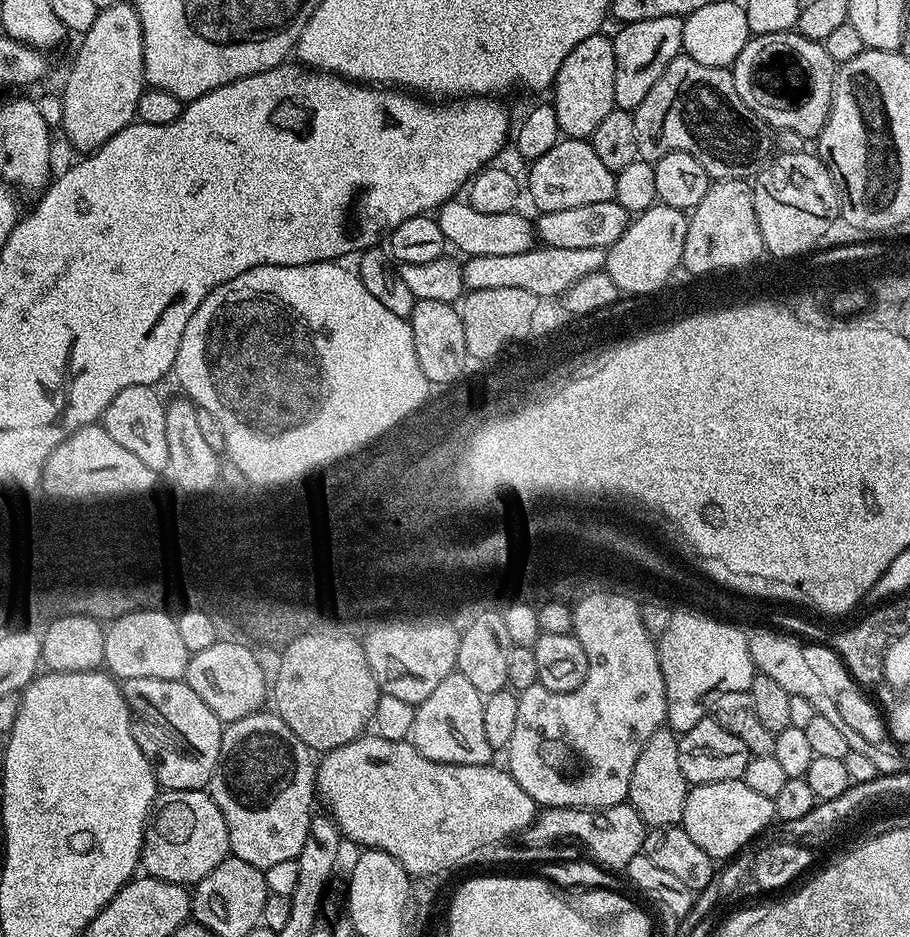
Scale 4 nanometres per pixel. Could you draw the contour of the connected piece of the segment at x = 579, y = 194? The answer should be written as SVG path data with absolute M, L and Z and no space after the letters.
M562 138L546 154L531 161L528 172L526 196L532 199L537 213L550 210L571 210L573 206L586 206L593 202L615 200L616 173L611 172L594 154L594 146L588 140Z

